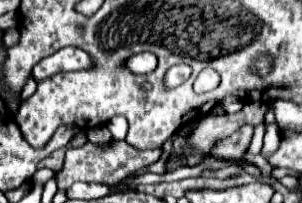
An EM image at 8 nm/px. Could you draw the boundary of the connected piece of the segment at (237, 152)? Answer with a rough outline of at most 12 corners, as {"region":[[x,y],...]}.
{"region":[[245,124],[221,140],[213,154],[243,158],[251,144],[253,126]]}

